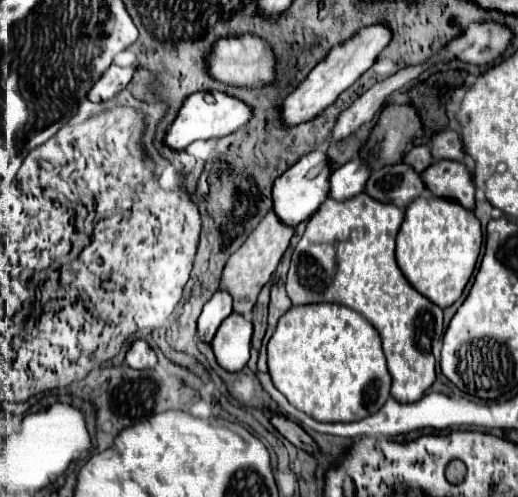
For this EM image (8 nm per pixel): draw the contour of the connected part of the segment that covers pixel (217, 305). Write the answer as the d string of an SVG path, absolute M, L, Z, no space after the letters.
M217 290L213 294L213 298L203 306L203 312L199 316L197 330L199 330L201 340L205 340L205 342L213 340L219 324L233 312L231 304L233 304L233 298L225 290Z

